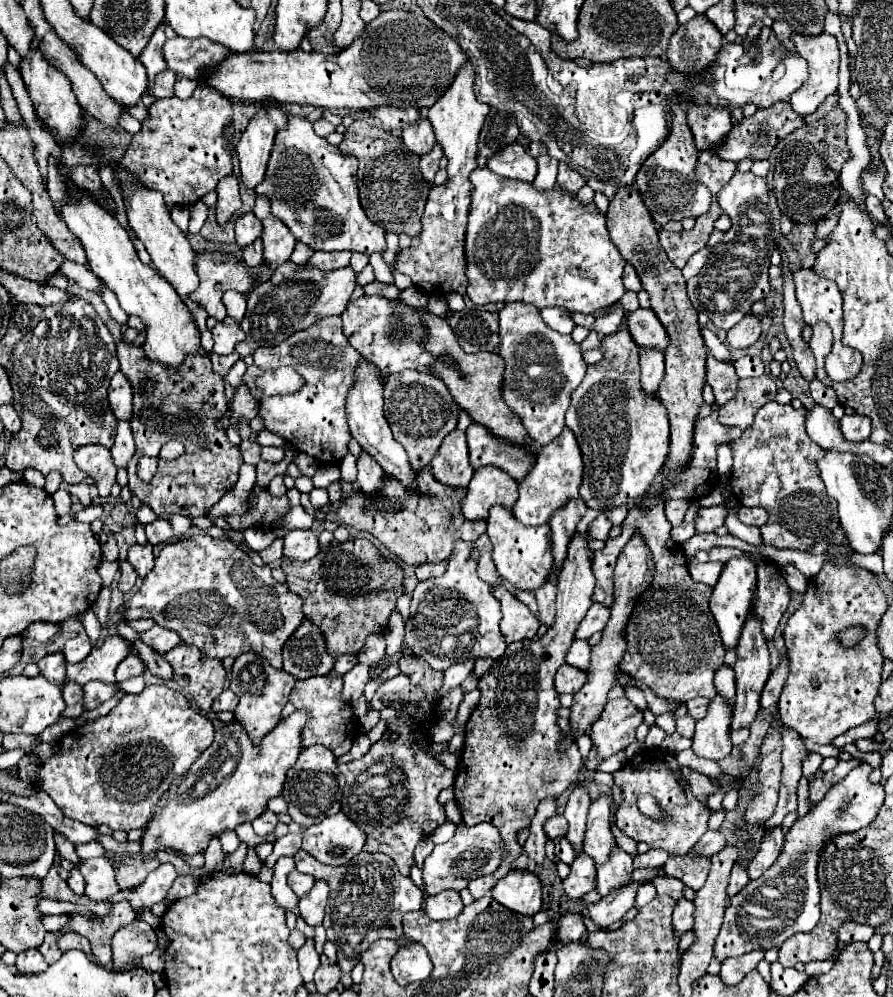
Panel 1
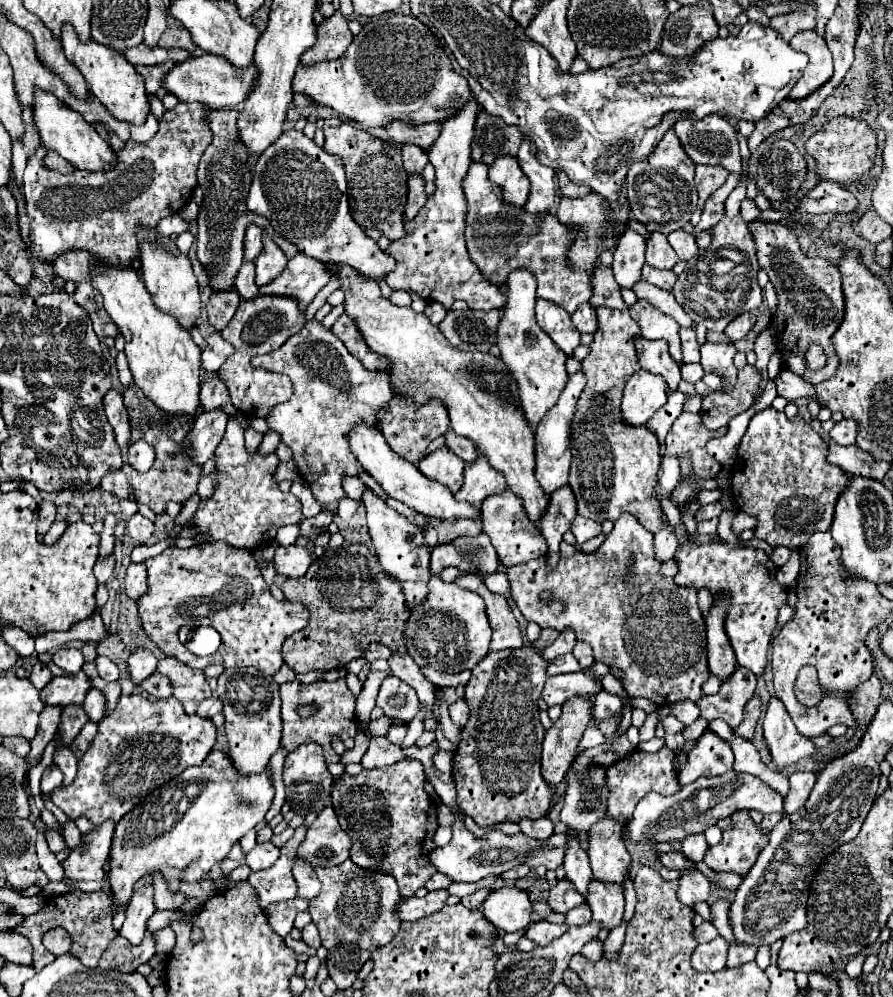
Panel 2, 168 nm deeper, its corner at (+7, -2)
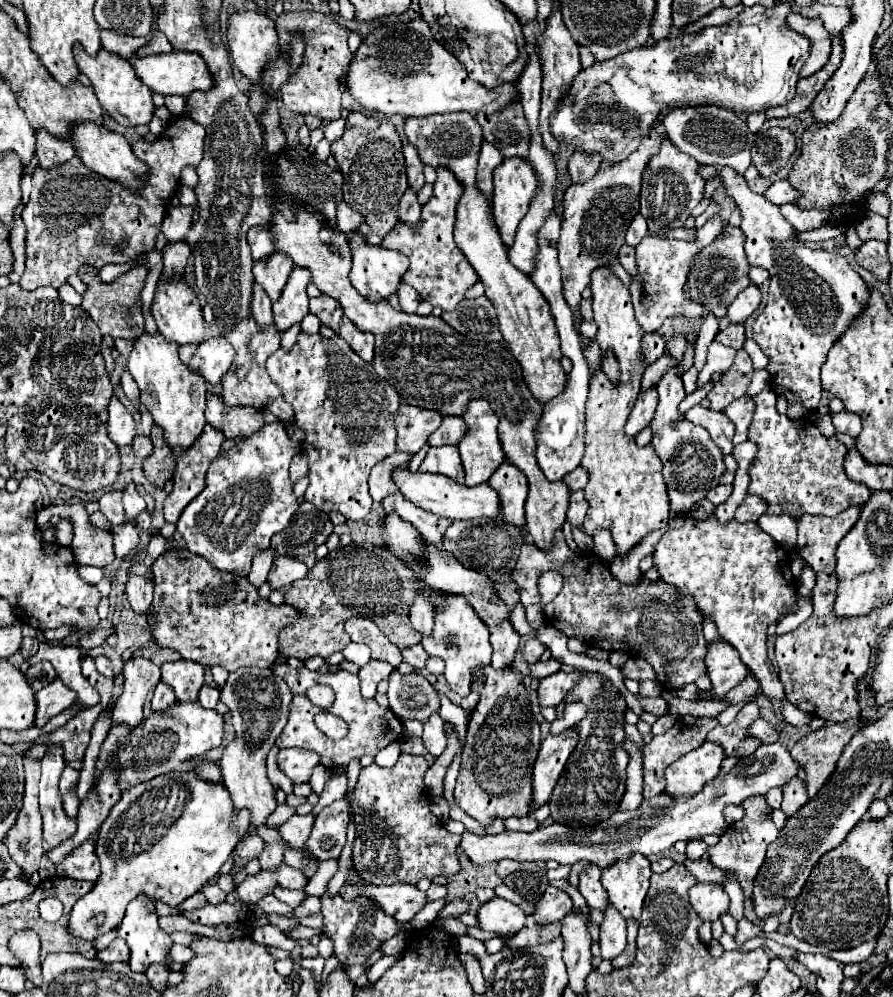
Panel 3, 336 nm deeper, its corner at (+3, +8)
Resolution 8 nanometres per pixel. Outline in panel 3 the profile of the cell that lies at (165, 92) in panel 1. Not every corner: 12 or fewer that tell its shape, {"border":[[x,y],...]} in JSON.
{"border":[[156,28],[152,44],[140,48],[136,56],[172,52],[172,44]]}

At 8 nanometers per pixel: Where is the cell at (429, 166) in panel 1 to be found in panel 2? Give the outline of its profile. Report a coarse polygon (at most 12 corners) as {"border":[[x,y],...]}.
{"border":[[408,178],[404,220],[412,220],[426,204],[424,180]]}

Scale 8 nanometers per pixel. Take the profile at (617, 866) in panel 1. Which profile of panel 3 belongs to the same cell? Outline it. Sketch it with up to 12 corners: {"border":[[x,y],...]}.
{"border":[[608,902],[600,924],[604,960],[626,948],[624,916]]}

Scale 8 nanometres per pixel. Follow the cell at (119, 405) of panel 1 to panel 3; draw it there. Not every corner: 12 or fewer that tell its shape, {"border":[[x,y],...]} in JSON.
{"border":[[110,398],[108,434],[118,448],[132,442],[136,422],[128,408]]}

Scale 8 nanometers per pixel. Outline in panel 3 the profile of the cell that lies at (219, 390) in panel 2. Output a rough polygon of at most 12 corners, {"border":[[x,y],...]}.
{"border":[[208,392],[208,424],[226,438],[244,438],[264,426],[262,412],[232,408]]}

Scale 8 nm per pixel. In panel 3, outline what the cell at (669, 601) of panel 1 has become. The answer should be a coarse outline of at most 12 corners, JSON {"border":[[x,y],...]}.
{"border":[[562,530],[526,540],[524,606],[564,576],[546,620],[586,646],[652,664],[664,690],[706,674],[700,608],[646,576],[624,584]]}

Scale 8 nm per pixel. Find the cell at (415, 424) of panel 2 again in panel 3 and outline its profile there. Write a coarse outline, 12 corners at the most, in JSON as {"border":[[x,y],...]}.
{"border":[[400,404],[396,448],[416,454],[442,414]]}

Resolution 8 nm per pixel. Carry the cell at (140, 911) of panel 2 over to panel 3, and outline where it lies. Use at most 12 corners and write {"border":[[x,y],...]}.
{"border":[[154,902],[128,904],[118,936],[130,946],[128,964],[170,964],[172,940],[160,930]]}

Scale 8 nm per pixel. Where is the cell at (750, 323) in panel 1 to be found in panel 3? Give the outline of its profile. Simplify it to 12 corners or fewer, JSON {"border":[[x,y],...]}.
{"border":[[748,286],[728,306],[728,320],[734,324],[760,306],[758,286]]}

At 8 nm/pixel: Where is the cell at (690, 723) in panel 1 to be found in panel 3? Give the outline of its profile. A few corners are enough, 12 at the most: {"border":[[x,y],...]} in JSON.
{"border":[[640,698],[646,712],[656,718],[668,714],[664,698]]}

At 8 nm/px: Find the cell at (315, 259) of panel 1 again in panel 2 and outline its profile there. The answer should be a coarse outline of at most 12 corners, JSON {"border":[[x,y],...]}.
{"border":[[298,252],[260,294],[304,312],[328,284],[328,264]]}

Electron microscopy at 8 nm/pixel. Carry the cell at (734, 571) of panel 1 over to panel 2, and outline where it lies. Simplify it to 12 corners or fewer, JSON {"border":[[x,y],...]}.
{"border":[[714,600],[706,618],[708,670],[726,682],[736,670],[724,616],[728,602]]}

